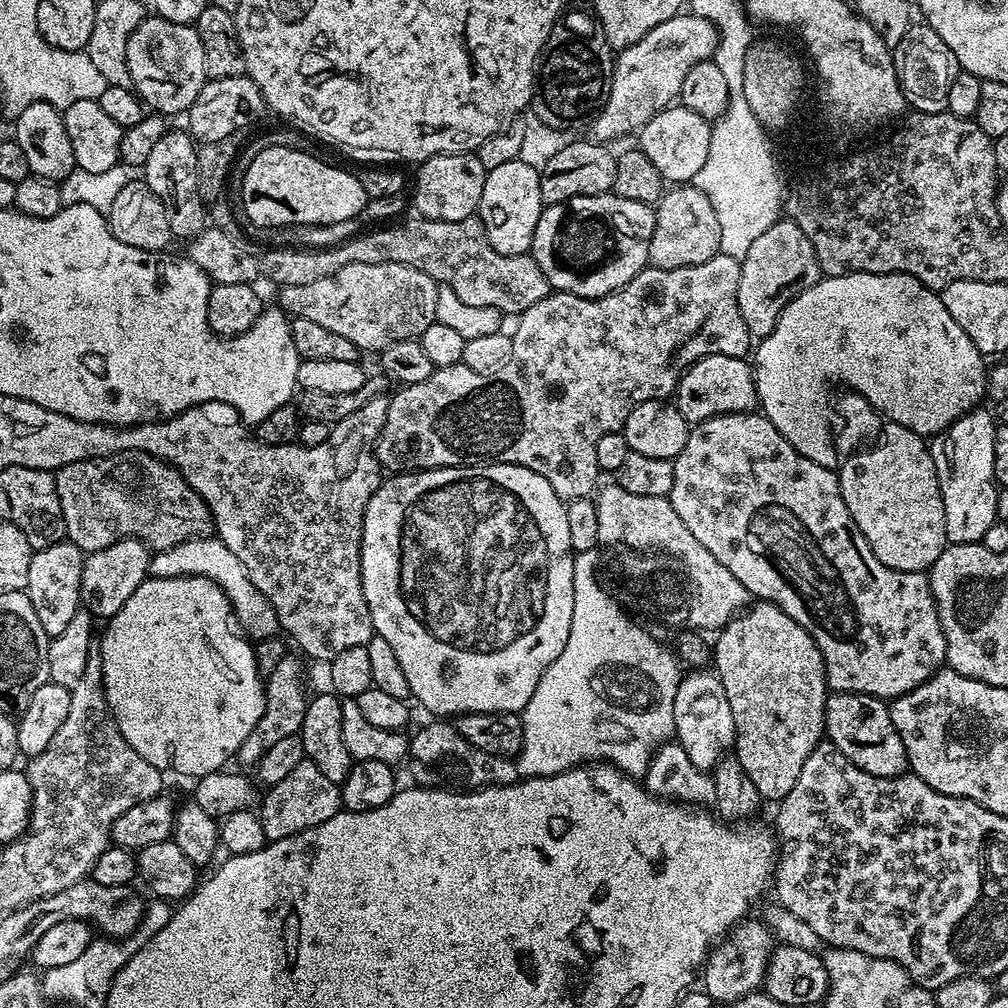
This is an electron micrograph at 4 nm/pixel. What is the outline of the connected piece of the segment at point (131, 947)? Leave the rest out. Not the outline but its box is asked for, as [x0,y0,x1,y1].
[40,898,174,1006]

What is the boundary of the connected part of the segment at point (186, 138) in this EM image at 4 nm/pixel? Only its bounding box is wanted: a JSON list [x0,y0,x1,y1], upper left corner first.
[142,130,206,242]

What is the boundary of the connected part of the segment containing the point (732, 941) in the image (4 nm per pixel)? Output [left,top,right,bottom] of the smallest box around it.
[702,918,776,1004]

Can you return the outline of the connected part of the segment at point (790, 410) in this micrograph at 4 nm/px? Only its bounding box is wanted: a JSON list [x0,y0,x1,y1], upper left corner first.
[754,272,988,460]

